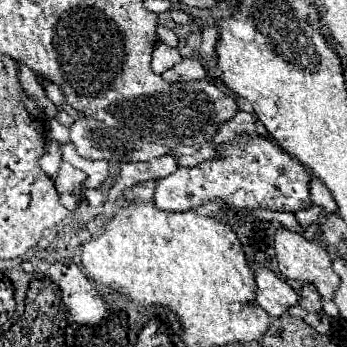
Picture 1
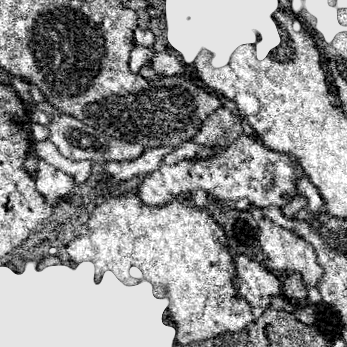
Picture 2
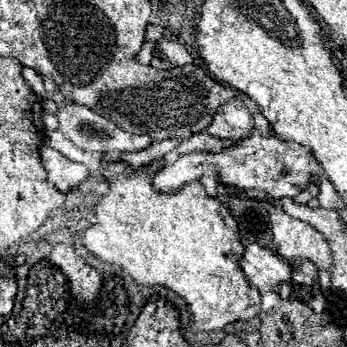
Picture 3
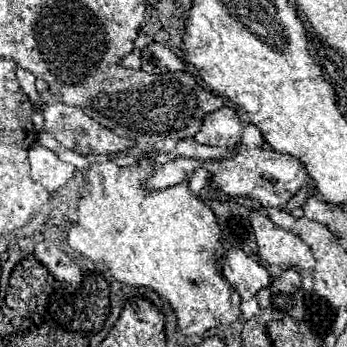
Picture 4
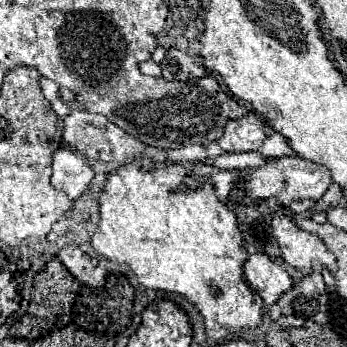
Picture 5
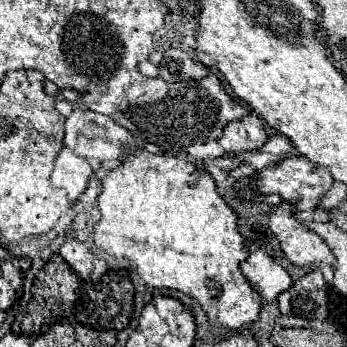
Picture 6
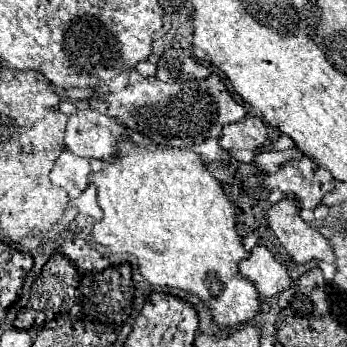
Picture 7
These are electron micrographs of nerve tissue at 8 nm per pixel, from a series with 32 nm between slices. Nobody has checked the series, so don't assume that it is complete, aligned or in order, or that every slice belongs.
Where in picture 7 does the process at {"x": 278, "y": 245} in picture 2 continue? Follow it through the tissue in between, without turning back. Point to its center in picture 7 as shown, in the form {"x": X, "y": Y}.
{"x": 301, "y": 241}

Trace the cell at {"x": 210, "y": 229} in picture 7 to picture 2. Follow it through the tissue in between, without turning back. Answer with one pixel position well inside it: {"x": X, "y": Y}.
{"x": 176, "y": 255}

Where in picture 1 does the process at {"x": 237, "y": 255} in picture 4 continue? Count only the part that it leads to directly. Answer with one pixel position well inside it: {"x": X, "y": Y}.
{"x": 273, "y": 294}

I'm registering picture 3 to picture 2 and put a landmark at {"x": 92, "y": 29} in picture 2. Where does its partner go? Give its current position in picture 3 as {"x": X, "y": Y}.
{"x": 102, "y": 20}

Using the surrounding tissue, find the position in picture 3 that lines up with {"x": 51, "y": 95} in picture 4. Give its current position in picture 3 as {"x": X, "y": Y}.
{"x": 62, "y": 95}

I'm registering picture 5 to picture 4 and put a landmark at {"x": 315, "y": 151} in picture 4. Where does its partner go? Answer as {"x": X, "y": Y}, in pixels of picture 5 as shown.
{"x": 337, "y": 157}

